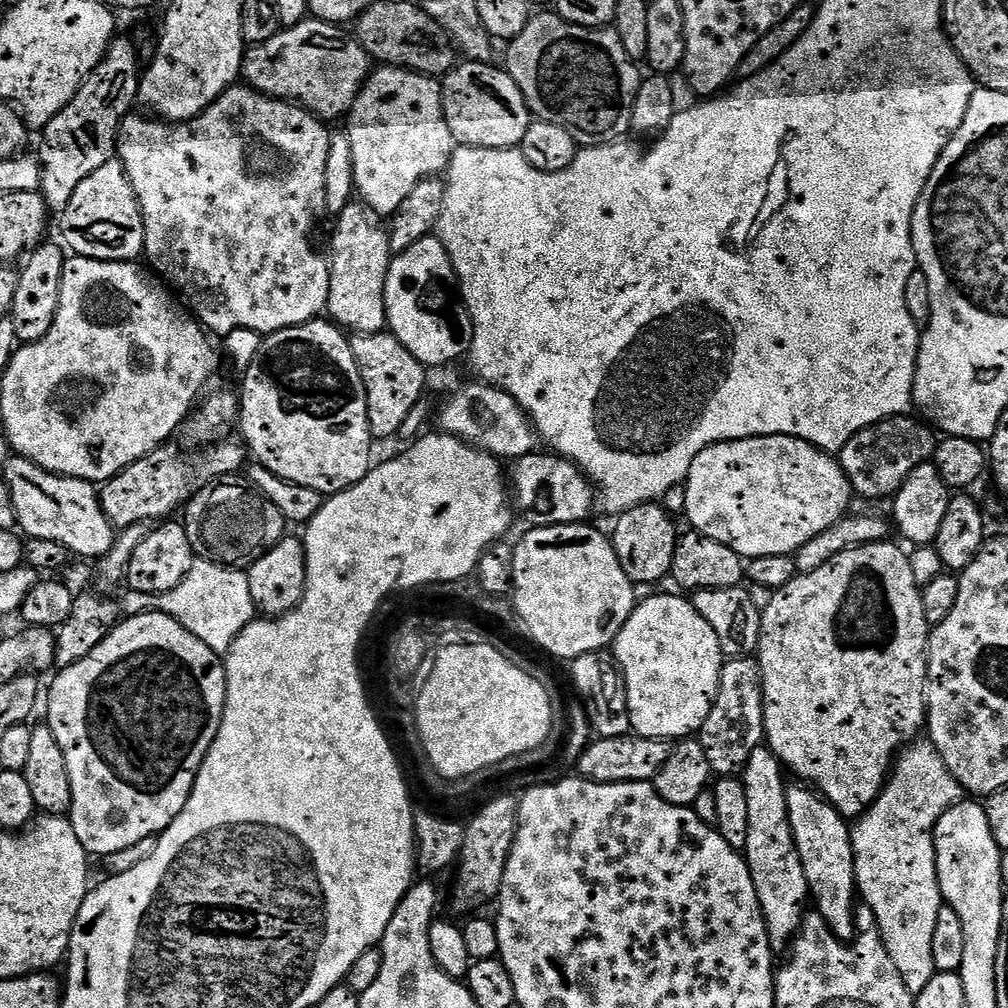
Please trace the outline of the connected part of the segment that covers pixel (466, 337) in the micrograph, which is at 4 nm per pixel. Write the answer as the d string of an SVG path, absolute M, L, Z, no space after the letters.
M438 238L414 242L389 263L384 301L392 335L416 350L425 344L429 358L437 360L437 365L451 365L451 360L471 349L472 319L460 298L452 260Z

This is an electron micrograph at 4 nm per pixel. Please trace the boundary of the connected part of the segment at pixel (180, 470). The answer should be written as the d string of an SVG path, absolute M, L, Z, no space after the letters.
M169 442L155 448L149 456L134 462L130 467L123 468L118 475L107 481L99 489L100 505L104 507L104 513L108 515L113 527L118 530L141 522L156 522L161 518L171 517L168 515L176 507L179 509L193 495L192 483L195 480L192 464L184 457L183 450L176 442Z

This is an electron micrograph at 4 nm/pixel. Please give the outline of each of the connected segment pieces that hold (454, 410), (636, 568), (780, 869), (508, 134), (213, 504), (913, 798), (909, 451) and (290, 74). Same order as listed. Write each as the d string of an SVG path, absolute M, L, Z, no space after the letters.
M484 382L476 384L461 383L447 398L444 409L440 412L441 433L456 436L473 449L489 452L494 458L500 456L515 462L521 456L530 456L537 451L538 437L532 421L524 415L520 404L500 388L489 386Z
M640 505L617 515L610 539L627 576L635 585L652 584L671 573L678 531L661 505Z
M766 746L756 748L754 754L750 754L742 773L750 821L750 834L746 834L746 846L742 852L754 878L754 890L762 906L768 937L776 950L780 950L783 944L784 947L791 945L800 925L804 923L804 903L810 900L808 883L790 826L788 788L784 784L784 776L786 772L780 759Z
M464 62L464 65L462 64L447 73L442 80L444 117L446 126L450 126L453 141L457 145L469 148L514 148L519 146L528 129L530 113L522 90L518 90L514 78L510 78L510 74L503 67L491 68L491 63L488 62Z
M229 474L215 482L205 483L208 485L187 501L182 523L197 557L212 560L216 564L248 566L272 548L264 542L268 532L268 499L257 492L251 483L240 484L240 478L239 475Z
M920 738L897 755L884 791L868 807L867 812L855 821L851 829L859 895L862 900L864 896L877 926L880 927L878 935L883 940L894 966L898 966L898 974L902 974L906 990L913 994L926 990L926 982L930 982L930 978L937 973L932 953L934 926L938 923L938 914L945 907L945 902L940 892L936 869L936 823L946 809L960 803L961 799L960 784L948 775L946 762L942 762L932 741Z
M892 416L888 420L878 422L854 434L854 438L850 438L850 442L846 442L846 446L840 449L840 469L852 483L852 491L859 499L861 496L864 500L887 501L895 497L896 491L903 486L914 469L929 463L935 457L937 433L923 419L913 416Z
M306 18L293 28L284 28L274 38L266 42L249 47L244 53L242 76L257 92L295 102L302 108L308 109L313 116L319 116L325 122L331 122L341 116L347 117L352 106L364 87L364 81L370 75L370 57L355 35L344 33L343 27L327 24L324 20Z

